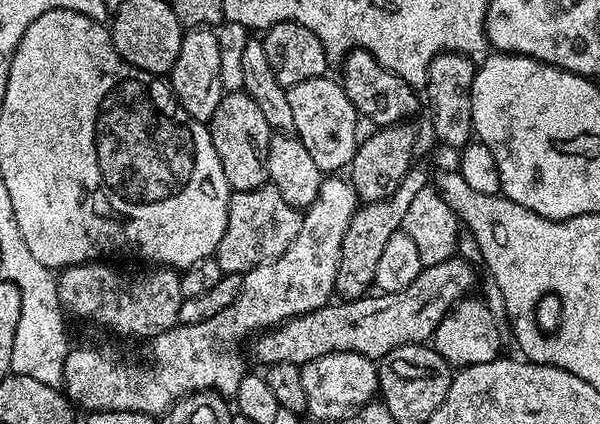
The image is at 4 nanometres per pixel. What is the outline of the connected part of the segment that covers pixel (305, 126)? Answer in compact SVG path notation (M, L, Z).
M332 76L302 80L302 84L288 90L292 111L295 114L293 122L295 133L306 144L310 156L318 164L322 172L340 172L351 163L356 154L358 137L356 138L356 118L358 111L350 96L339 81Z

